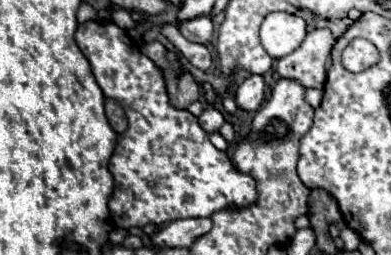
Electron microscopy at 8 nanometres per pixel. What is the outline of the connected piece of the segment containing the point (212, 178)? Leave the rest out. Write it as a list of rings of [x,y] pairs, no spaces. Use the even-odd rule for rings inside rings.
[[[81,23],[75,33],[77,45],[89,59],[93,75],[105,93],[105,97],[115,99],[123,109],[127,109],[129,129],[117,137],[117,147],[109,159],[109,171],[115,179],[115,189],[109,199],[111,221],[119,229],[143,227],[143,225],[163,225],[167,221],[185,217],[211,217],[211,213],[225,209],[229,205],[251,205],[255,203],[255,181],[245,173],[233,169],[229,155],[219,151],[209,141],[209,135],[199,125],[197,117],[185,109],[175,109],[169,101],[163,71],[133,45],[133,39],[119,29],[115,23]]]

